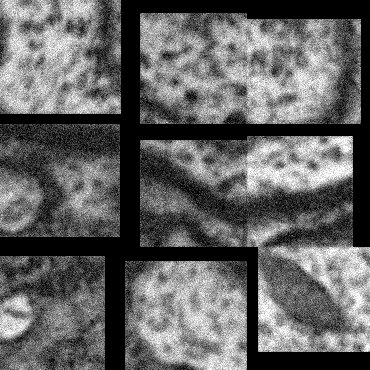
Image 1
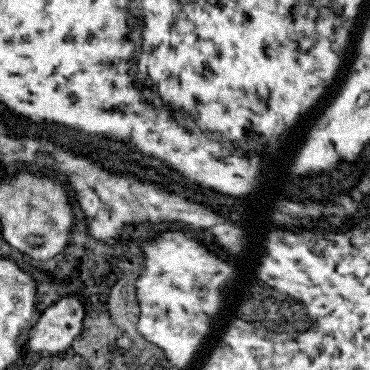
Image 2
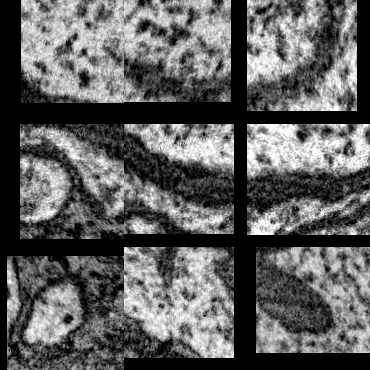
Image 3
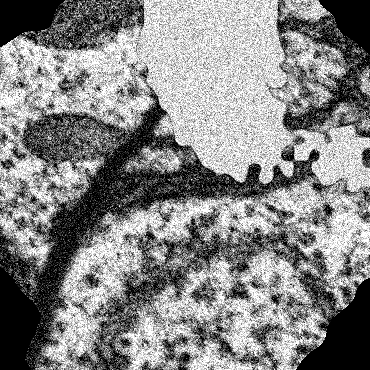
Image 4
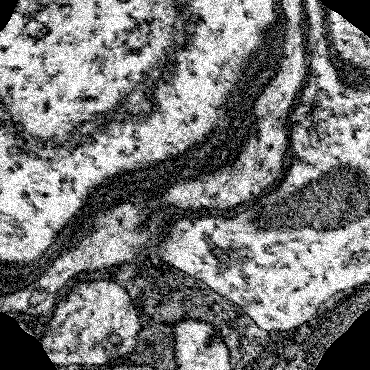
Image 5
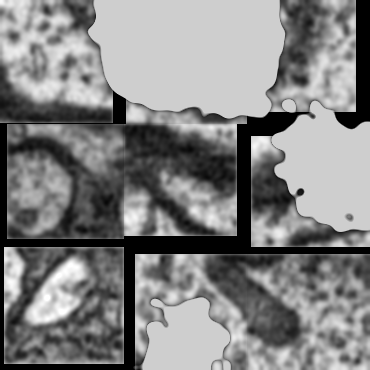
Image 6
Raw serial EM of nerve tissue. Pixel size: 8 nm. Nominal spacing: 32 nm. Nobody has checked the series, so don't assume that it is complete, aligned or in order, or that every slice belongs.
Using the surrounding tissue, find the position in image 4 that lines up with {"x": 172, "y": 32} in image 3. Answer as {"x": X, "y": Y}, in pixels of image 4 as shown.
{"x": 243, "y": 290}

